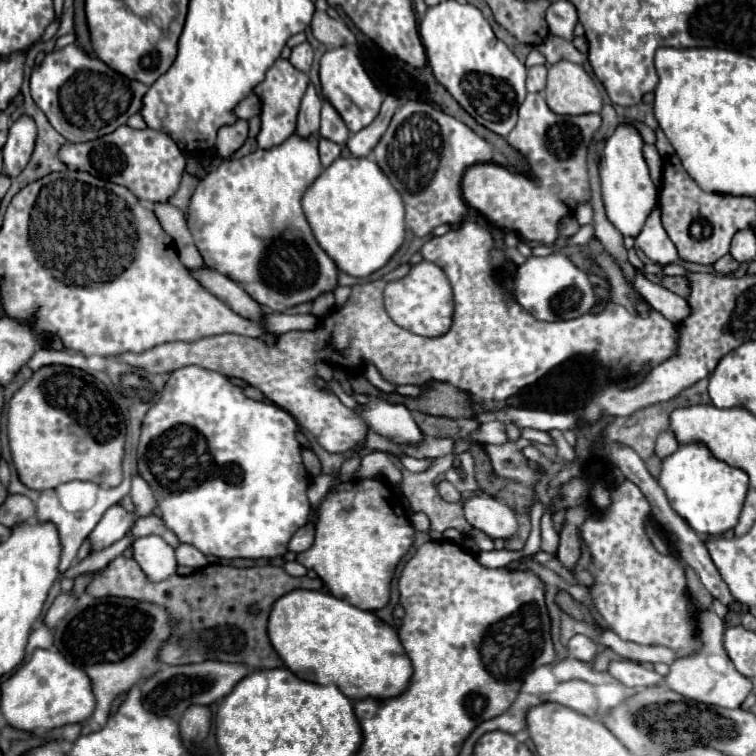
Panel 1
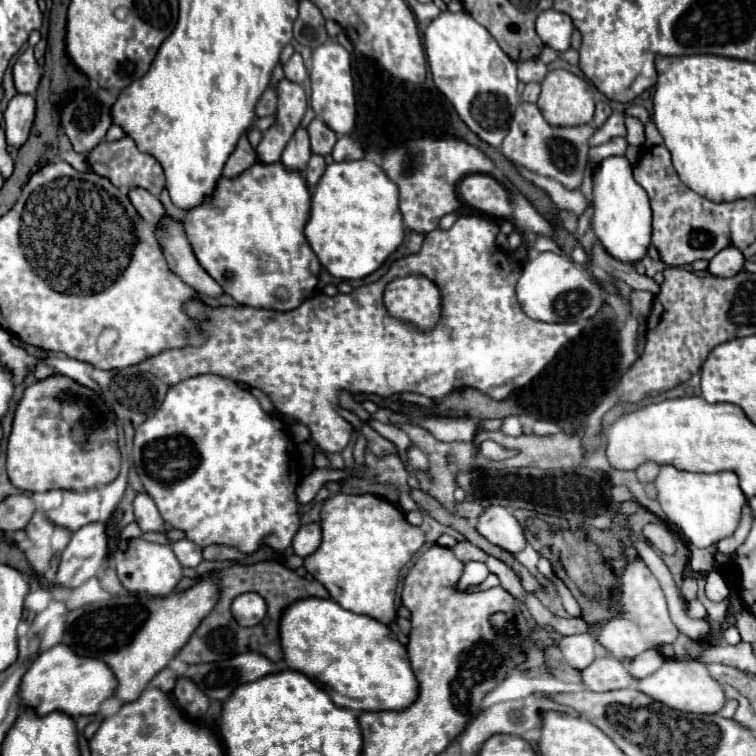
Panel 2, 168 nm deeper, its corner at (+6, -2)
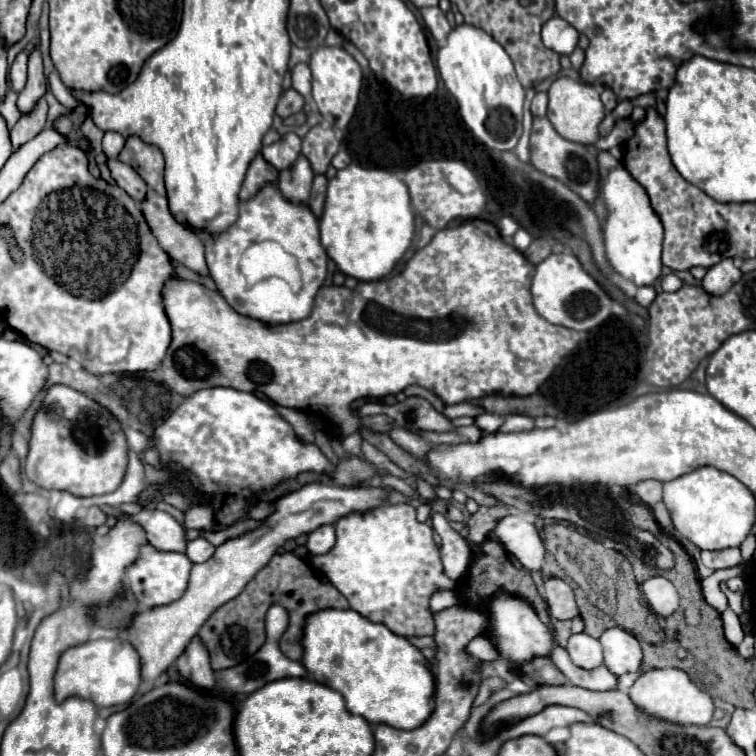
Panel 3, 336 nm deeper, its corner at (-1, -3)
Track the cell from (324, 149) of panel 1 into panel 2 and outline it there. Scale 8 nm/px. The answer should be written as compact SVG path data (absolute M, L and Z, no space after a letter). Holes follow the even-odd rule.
M311 155L311 161L309 161L307 169L305 169L305 181L307 181L307 187L309 187L311 191L315 189L317 181L319 181L321 175L323 175L323 171L325 171L325 159L323 159L321 155Z

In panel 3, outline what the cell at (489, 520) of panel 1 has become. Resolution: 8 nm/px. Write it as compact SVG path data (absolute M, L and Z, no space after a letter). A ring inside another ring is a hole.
M508 514L498 520L494 534L498 536L500 544L514 554L524 568L540 570L544 562L544 544L528 520L518 514Z

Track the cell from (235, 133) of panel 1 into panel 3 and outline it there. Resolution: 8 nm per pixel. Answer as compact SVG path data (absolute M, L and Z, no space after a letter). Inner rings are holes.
M256 154L256 158L252 160L252 164L248 166L248 172L246 172L246 178L242 182L242 188L240 188L240 200L248 200L252 198L264 182L276 182L276 176L278 176L278 170L274 166L270 166L262 154Z

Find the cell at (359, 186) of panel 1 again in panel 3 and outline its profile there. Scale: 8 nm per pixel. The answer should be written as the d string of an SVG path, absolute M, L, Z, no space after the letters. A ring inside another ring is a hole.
M350 164L328 182L320 238L340 272L356 280L380 280L404 256L414 236L414 210L408 188L392 172Z

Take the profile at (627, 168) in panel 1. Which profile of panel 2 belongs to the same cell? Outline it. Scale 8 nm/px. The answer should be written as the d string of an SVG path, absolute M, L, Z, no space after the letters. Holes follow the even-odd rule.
M625 157L603 159L593 173L593 219L591 227L605 251L631 267L643 261L651 247L651 207L649 197L633 179L633 167Z

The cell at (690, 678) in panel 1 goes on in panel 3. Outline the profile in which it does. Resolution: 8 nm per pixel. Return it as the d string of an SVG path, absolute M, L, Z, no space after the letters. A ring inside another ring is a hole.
M662 668L644 672L630 688L630 698L650 716L658 716L676 724L708 724L714 716L714 698L698 686L688 672L680 668Z

